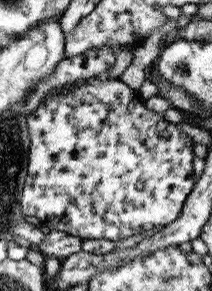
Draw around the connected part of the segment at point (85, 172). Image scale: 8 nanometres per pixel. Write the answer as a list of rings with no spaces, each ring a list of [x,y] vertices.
[[[89,78],[79,86],[75,85],[69,90],[54,94],[42,103],[26,117],[27,127],[30,132],[29,162],[26,182],[23,187],[22,198],[20,199],[21,211],[24,216],[33,215],[41,221],[42,225],[49,227],[50,231],[62,231],[82,239],[109,239],[119,241],[139,235],[144,231],[151,231],[155,227],[165,227],[168,223],[174,222],[182,213],[181,207],[194,189],[193,179],[193,140],[178,129],[177,125],[168,123],[163,113],[155,113],[145,107],[145,101],[139,97],[137,91],[122,83],[121,80],[97,80]]]

